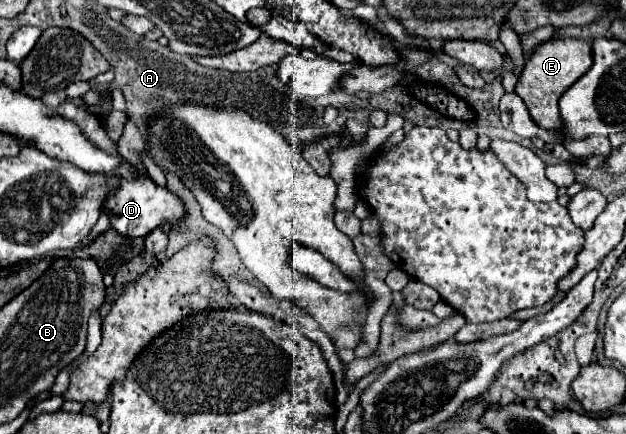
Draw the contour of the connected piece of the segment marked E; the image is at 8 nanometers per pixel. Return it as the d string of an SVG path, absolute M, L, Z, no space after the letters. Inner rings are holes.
M552 38L534 48L532 56L528 58L520 80L516 84L516 94L524 100L532 120L544 128L560 132L560 110L558 100L588 68L592 66L592 46L588 40L576 38Z

